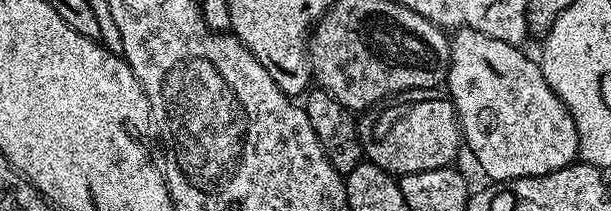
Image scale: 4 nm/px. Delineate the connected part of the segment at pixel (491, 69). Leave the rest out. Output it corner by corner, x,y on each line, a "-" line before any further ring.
466,26
456,28
449,40
449,77
447,80
449,91
447,90
447,95
448,98
453,100
453,107
457,110
457,122
461,124
464,146
467,151
470,151
477,158
482,173
489,179
498,179
502,185
508,184
514,179
522,179
523,177
534,179
540,175
551,173
555,169
563,169
568,163
572,163
578,158
575,121
571,117
569,110
563,105
563,101
551,89
551,85
547,85
547,81
541,72
540,62
536,58
528,59
521,50
520,46
507,41
499,41
495,37
487,37
487,33
479,33
475,29

